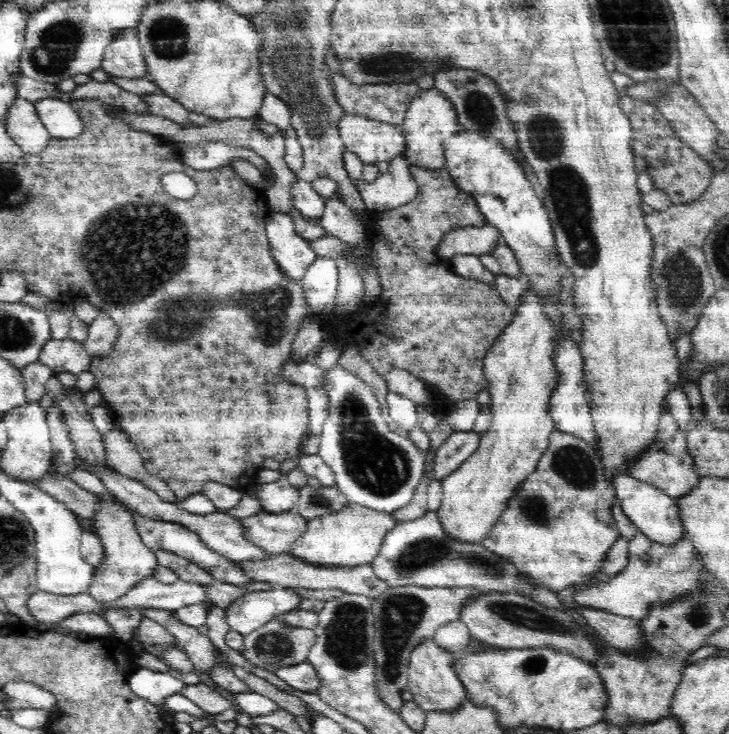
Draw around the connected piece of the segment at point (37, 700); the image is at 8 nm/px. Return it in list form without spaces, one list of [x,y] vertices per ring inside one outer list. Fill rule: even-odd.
[[[8,682],[2,691],[6,693],[4,706],[10,713],[24,708],[52,710],[58,704],[51,692],[32,682]]]

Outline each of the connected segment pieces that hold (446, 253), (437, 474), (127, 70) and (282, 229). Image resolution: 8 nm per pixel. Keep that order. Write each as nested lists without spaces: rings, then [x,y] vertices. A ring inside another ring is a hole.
[[[490,224],[484,227],[458,228],[458,230],[450,230],[442,238],[435,251],[445,260],[458,254],[478,256],[492,252],[500,236],[500,231]]]
[[[473,430],[470,432],[453,431],[453,434],[435,454],[434,478],[442,480],[459,466],[462,466],[478,450],[481,436]]]
[[[122,28],[116,32],[116,38],[106,46],[101,68],[111,76],[150,79],[142,52],[136,29]]]
[[[273,211],[271,215],[271,218],[268,218],[268,222],[266,222],[270,254],[286,278],[291,278],[299,282],[305,275],[306,269],[319,256],[316,254],[316,251],[312,249],[310,243],[296,233],[295,225],[290,214]]]

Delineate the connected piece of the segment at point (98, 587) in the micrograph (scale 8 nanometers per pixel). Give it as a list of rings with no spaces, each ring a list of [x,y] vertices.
[[[100,499],[101,505],[92,517],[92,522],[94,522],[96,538],[100,540],[102,552],[104,552],[104,560],[102,564],[95,567],[96,574],[87,592],[94,600],[108,604],[124,596],[136,582],[152,577],[154,568],[159,564],[154,551],[142,542],[136,524],[134,524],[134,512],[116,501]]]

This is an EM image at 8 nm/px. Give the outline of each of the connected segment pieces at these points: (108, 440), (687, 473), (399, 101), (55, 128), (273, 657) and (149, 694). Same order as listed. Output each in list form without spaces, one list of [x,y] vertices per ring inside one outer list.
[[[116,428],[105,433],[102,437],[104,437],[106,466],[128,478],[142,482],[162,500],[180,503],[166,482],[146,470],[141,454],[124,431]]]
[[[662,403],[663,411],[658,421],[657,433],[655,434],[654,442],[646,447],[644,454],[638,456],[627,466],[627,474],[629,478],[647,482],[660,490],[663,490],[668,496],[682,496],[690,492],[702,476],[696,474],[693,459],[688,455],[686,450],[687,438],[685,429],[680,429],[678,422],[674,416],[668,411],[668,403]]]
[[[331,46],[328,48],[326,63],[330,69],[332,83],[334,83],[334,95],[336,95],[336,99],[338,99],[344,112],[391,125],[400,126],[402,124],[412,99],[418,94],[419,87],[415,82],[412,84],[362,84],[362,86],[350,84],[347,78],[341,75],[341,68]]]
[[[43,98],[34,106],[51,138],[76,138],[84,132],[84,123],[70,102]]]
[[[278,615],[266,624],[260,626],[251,634],[244,635],[244,653],[247,660],[256,667],[273,672],[284,666],[296,666],[307,662],[310,650],[315,646],[316,634],[313,629],[292,627]]]
[[[143,667],[136,670],[129,677],[128,682],[136,697],[150,702],[150,705],[154,705],[162,716],[169,712],[165,706],[166,698],[182,692],[188,686],[173,674],[156,672]]]

